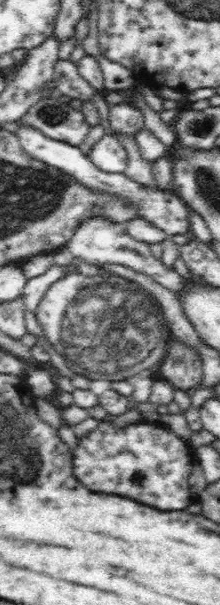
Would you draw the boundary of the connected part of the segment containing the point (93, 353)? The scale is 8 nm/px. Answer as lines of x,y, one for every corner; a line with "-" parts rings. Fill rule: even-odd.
74,265
64,266
64,277
44,293
40,305
36,307
35,317
45,339
65,358
75,374
88,378
91,390
97,397
110,389
111,381
127,380
142,371
158,371
166,359
172,339
162,305
150,291
122,275
86,275
86,271
77,271

